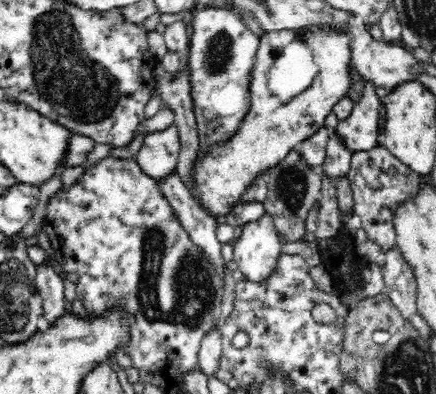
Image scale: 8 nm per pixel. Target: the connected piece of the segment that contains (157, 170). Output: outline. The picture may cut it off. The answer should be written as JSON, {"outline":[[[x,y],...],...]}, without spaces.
{"outline":[[[171,125],[162,131],[147,133],[133,158],[156,181],[163,182],[175,172],[180,151],[180,136]]]}

